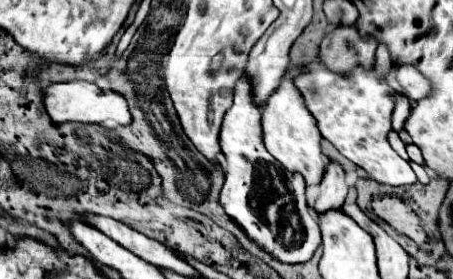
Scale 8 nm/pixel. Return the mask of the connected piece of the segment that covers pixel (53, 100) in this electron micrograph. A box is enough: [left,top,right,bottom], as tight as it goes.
[45,81,133,125]

